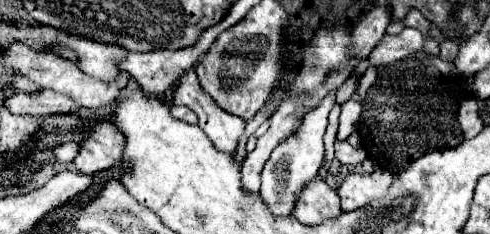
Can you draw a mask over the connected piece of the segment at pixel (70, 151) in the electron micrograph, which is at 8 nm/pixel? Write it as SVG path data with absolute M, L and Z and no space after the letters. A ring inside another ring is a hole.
M65 142L65 144L57 146L55 148L57 162L61 162L61 160L73 160L77 156L77 148L81 148L79 142Z

